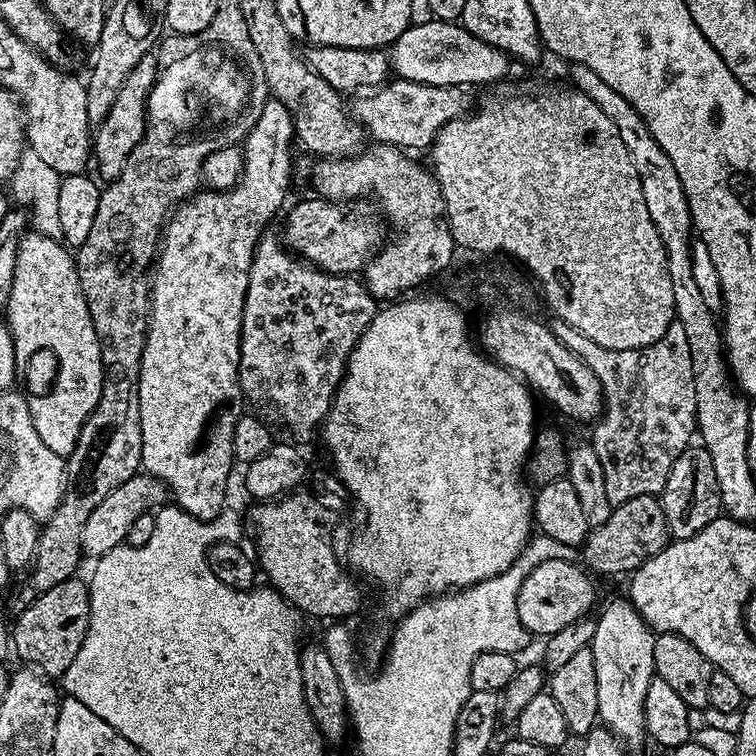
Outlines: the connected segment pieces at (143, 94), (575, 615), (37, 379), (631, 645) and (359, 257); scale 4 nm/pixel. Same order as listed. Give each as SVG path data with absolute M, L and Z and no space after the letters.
M149 54L126 74L126 82L122 82L122 90L118 90L118 98L110 106L110 112L101 124L95 125L91 155L94 157L95 175L101 181L107 182L118 178L122 174L122 166L126 166L126 158L130 158L130 150L138 146L144 133L144 116L148 112L148 95L156 81L158 60L155 55Z
M547 560L534 566L518 594L518 618L529 634L547 638L558 634L562 626L587 617L596 600L591 579L593 577L579 563L570 560Z
M33 230L24 233L18 246L18 262L14 262L14 286L10 286L6 315L10 334L14 334L14 358L18 358L16 378L30 406L34 430L38 430L38 438L42 438L54 454L66 458L74 450L86 418L94 406L98 406L104 381L104 363L100 357L98 334L78 282L73 253L60 240L52 240Z
M627 598L606 605L604 613L597 615L595 621L596 629L590 647L594 654L594 674L598 674L599 723L613 732L625 745L640 744L646 740L644 703L646 690L654 679L656 670L656 636Z
M311 199L300 200L292 209L287 209L289 212L284 220L283 243L299 259L308 261L312 267L320 268L332 276L356 274L367 268L380 251L385 239L385 225L374 211L373 205L367 199L347 202Z

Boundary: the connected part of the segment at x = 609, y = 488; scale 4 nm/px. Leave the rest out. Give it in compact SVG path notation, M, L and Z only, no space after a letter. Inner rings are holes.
M551 317L548 325L567 349L573 350L590 366L590 370L594 370L603 388L604 409L591 429L590 443L604 468L605 489L610 504L616 507L634 497L660 495L678 454L690 446L691 438L695 437L697 431L697 388L694 386L693 362L686 330L681 323L673 321L666 334L650 346L608 351L604 346L590 342L590 338L584 334L578 334L575 328L561 319Z

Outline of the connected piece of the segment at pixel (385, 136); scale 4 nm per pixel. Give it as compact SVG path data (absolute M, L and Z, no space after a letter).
M396 78L367 94L357 95L354 115L373 141L405 150L427 149L446 122L454 122L459 116L473 111L472 96L466 89L464 86L430 86Z

